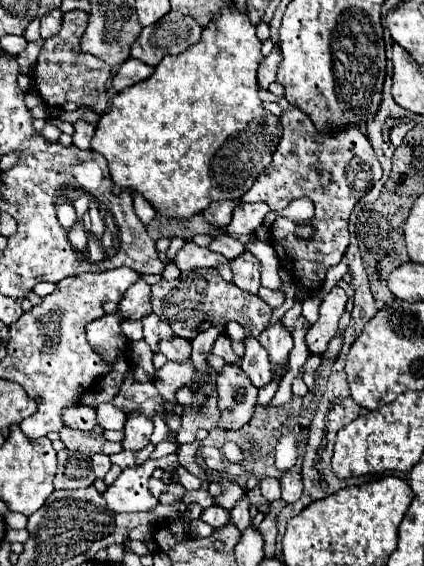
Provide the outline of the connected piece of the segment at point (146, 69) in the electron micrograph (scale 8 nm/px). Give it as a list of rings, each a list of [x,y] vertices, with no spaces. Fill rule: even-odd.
[[[126,59],[120,69],[116,71],[114,79],[112,79],[112,87],[116,91],[124,91],[140,81],[144,81],[146,77],[150,77],[154,73],[154,67],[138,61],[138,59]]]

